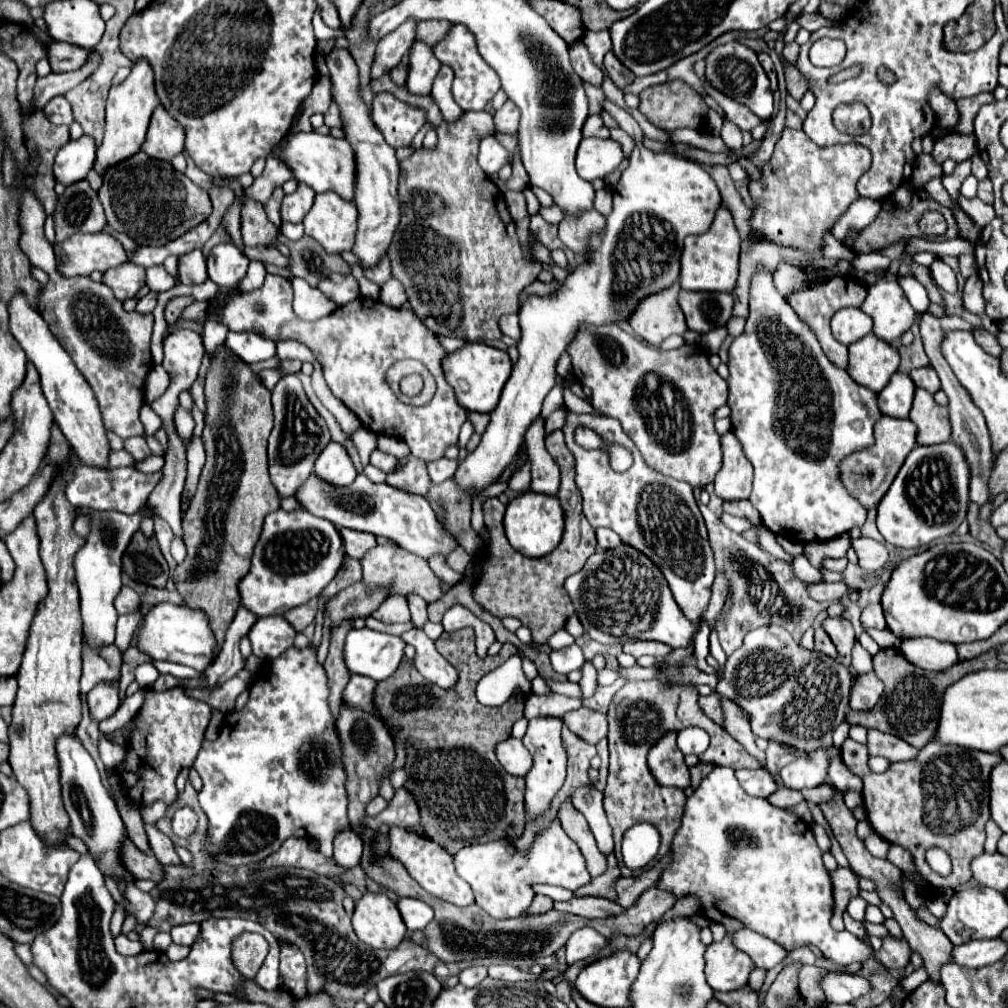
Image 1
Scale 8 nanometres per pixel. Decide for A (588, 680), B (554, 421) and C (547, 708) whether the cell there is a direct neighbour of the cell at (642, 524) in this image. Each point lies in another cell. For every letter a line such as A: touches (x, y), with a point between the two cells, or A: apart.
A: apart
B: touches (564, 416)
C: apart

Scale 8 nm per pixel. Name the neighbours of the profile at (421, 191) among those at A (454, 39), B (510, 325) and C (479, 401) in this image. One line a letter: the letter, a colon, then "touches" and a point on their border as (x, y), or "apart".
A: touches (474, 110)
B: touches (502, 316)
C: touches (481, 340)

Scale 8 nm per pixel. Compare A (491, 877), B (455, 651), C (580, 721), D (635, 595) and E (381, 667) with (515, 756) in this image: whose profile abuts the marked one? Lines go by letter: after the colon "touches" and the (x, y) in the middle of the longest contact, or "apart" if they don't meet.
A: apart
B: touches (500, 763)
C: apart
D: apart
E: apart

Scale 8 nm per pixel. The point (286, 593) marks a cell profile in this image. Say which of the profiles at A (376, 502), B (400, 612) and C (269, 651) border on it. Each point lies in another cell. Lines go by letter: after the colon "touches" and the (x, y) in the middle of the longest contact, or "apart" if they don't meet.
A: touches (321, 517)
B: apart
C: touches (270, 615)

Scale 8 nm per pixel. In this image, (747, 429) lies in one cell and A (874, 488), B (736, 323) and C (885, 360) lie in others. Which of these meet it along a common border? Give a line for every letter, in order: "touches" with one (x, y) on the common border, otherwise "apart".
A: touches (851, 453)
B: touches (734, 339)
C: touches (858, 382)

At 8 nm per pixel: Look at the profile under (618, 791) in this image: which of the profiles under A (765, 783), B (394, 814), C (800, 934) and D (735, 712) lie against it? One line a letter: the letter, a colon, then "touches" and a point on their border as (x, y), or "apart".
A: touches (747, 768)
B: apart
C: touches (680, 822)
D: touches (742, 745)

